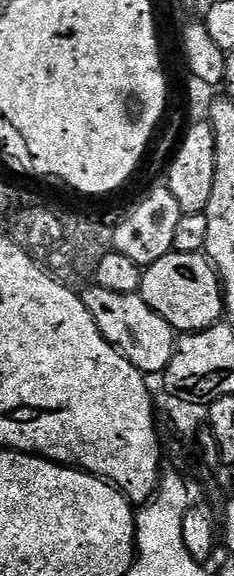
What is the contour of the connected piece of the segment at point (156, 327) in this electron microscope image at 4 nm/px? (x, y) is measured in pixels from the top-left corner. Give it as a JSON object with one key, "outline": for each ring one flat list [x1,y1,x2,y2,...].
{"outline":[[88,286,83,289,82,299,106,342,113,344,139,372,163,374,174,354,178,333,162,314,154,311,139,294,114,294,114,290]]}

